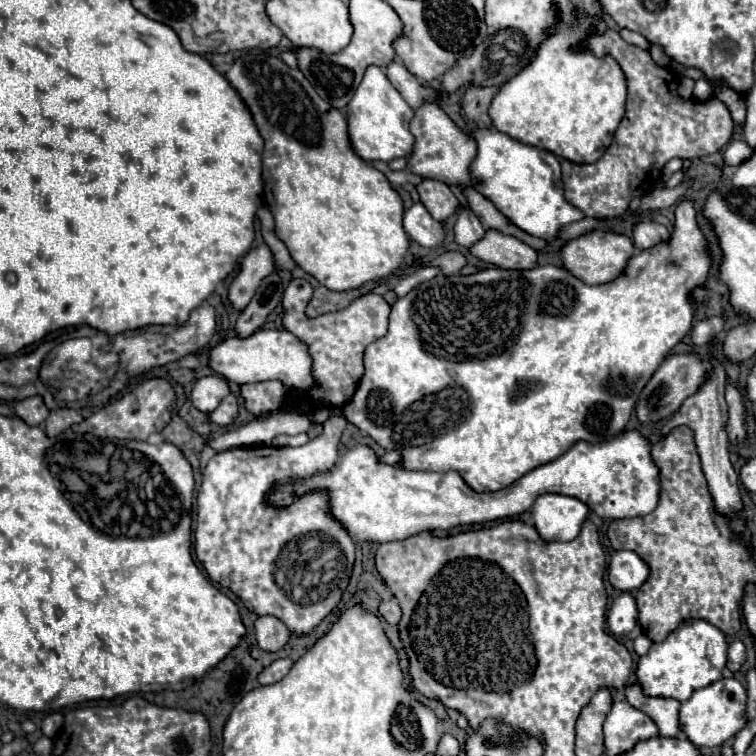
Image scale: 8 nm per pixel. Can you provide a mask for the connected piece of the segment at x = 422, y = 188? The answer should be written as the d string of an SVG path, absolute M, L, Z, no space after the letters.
M423 178L423 182L417 186L417 192L419 192L425 208L439 222L445 222L459 206L457 196L445 182L439 182L433 178Z

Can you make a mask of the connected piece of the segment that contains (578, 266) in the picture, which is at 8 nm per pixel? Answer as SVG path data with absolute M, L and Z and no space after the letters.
M593 230L589 234L583 234L567 242L567 246L561 250L561 258L565 268L585 284L607 284L625 272L633 252L635 252L635 246L629 236L617 234L611 230Z

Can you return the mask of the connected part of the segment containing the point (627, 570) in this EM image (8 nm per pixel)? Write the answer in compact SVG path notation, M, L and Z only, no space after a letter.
M619 550L611 556L609 582L615 588L633 590L639 588L647 578L649 578L649 566L639 554L631 550Z

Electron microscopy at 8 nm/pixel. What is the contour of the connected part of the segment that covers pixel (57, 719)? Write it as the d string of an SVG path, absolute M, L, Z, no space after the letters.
M53 712L53 714L49 714L49 716L43 720L43 724L41 724L41 732L43 732L45 736L53 738L53 736L57 734L57 730L61 728L61 722L63 722L63 716L61 716L59 712Z

